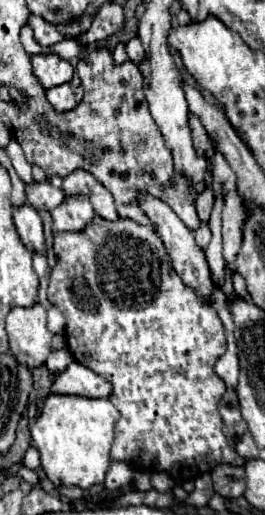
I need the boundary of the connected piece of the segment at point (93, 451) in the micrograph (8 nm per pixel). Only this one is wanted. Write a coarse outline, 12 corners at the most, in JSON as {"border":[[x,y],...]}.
{"border":[[50,394],[32,446],[56,486],[104,482],[120,412]]}

